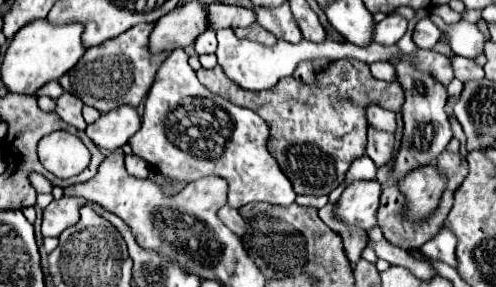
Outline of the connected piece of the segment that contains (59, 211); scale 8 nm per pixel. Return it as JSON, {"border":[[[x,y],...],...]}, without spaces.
{"border":[[[61,197],[43,209],[41,233],[45,237],[59,237],[67,227],[79,221],[79,209],[87,201],[83,197]]]}

